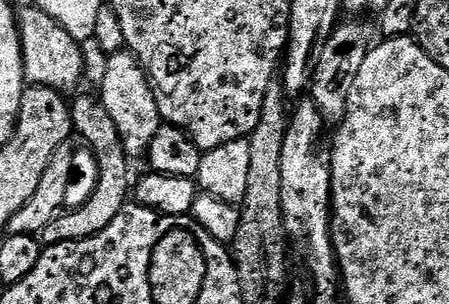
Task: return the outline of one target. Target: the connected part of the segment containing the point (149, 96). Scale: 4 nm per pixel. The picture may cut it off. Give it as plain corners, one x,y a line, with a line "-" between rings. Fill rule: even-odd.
120,50
107,58
100,100
114,121
125,150
131,156
144,153
154,139
162,120
159,98
147,77
143,64
132,51

